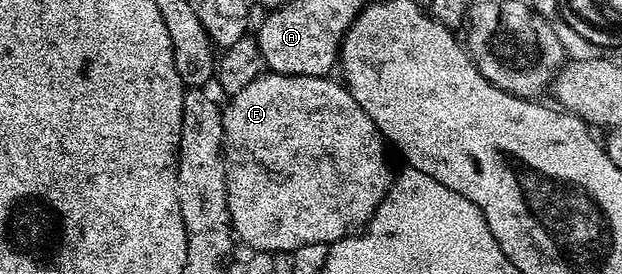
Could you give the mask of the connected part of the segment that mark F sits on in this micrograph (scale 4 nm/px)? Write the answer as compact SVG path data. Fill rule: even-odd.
M269 72L255 78L251 86L243 86L239 94L229 96L227 102L229 105L224 105L221 114L225 158L225 202L229 210L232 231L240 243L242 240L253 252L292 254L299 246L307 246L311 242L331 245L350 235L354 230L364 229L380 206L381 199L385 197L388 188L384 183L384 176L391 171L391 165L385 161L387 144L381 132L375 126L375 122L367 118L367 114L361 109L359 102L355 102L355 98L344 83L337 81L336 84L329 76L284 76L278 72Z

